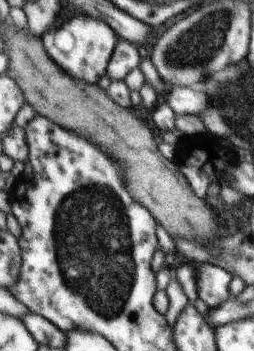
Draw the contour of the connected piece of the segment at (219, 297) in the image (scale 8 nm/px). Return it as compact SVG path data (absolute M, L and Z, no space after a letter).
M190 263L197 270L199 297L202 297L212 308L222 306L233 297L230 294L230 284L235 274L214 264Z

